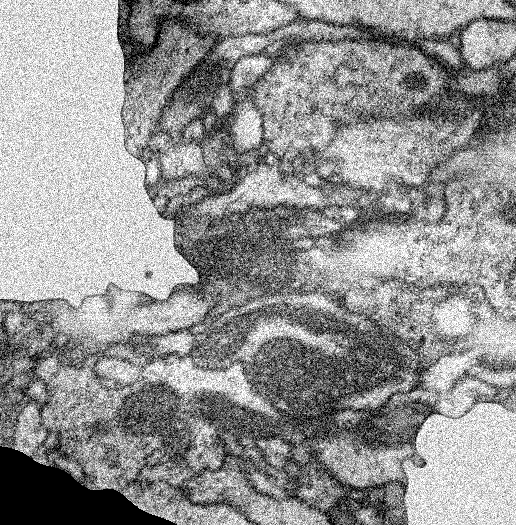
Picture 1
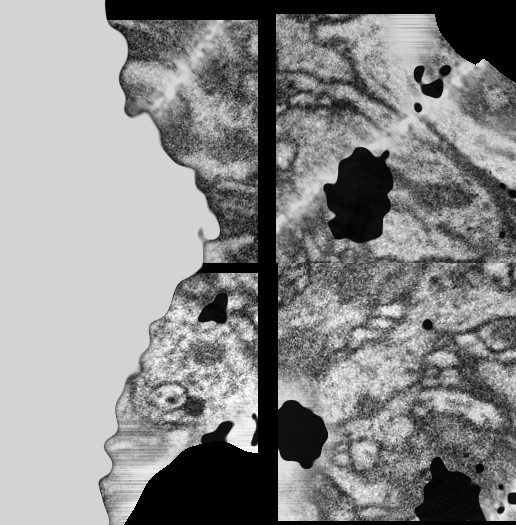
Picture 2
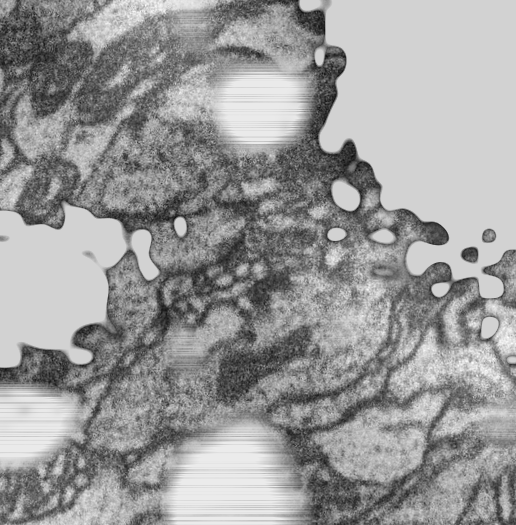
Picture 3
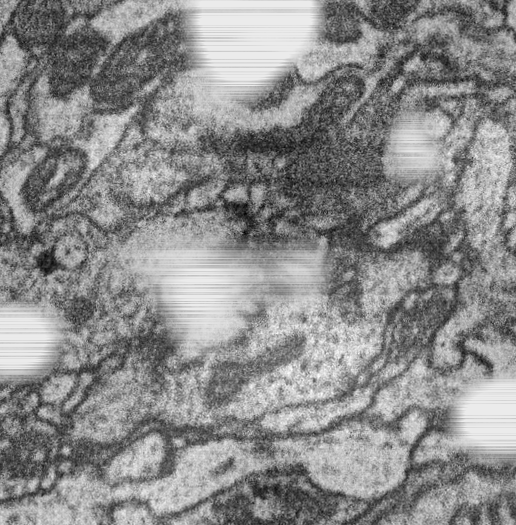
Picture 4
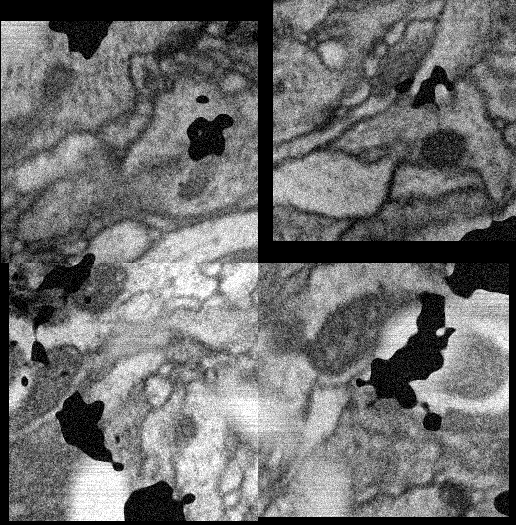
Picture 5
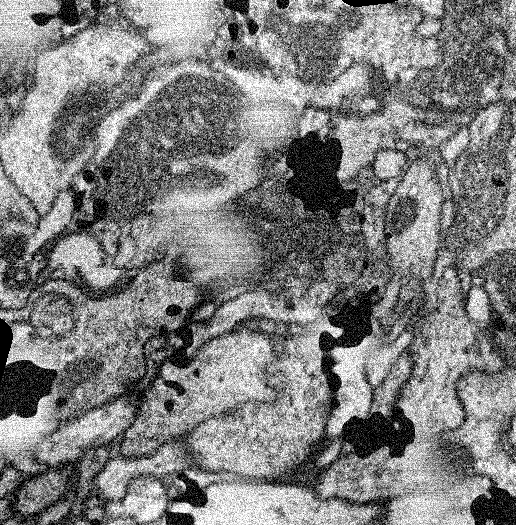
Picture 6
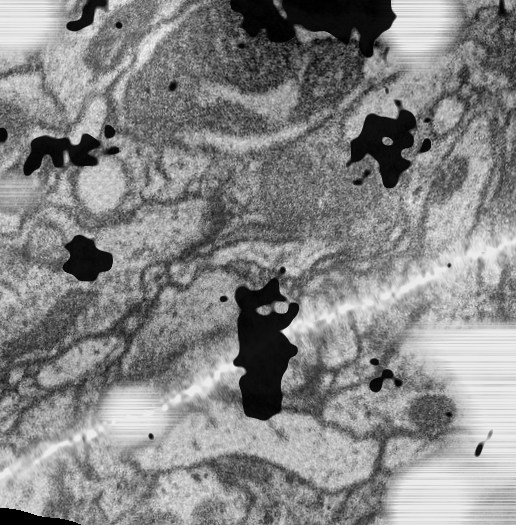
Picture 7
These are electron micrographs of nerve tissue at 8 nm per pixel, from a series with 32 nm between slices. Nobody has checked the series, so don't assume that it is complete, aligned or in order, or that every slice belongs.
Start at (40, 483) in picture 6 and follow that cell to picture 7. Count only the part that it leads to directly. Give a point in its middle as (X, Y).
(52, 416)

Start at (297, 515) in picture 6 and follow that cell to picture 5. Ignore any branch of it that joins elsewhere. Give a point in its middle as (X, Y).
(337, 185)

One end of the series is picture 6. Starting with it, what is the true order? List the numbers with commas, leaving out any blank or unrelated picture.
6, 7, 1, 5, 2, 4, 3

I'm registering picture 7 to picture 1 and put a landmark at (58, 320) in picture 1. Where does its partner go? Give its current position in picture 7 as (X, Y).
(513, 51)

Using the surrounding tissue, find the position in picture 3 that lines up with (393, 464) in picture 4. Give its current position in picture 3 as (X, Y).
(410, 448)

